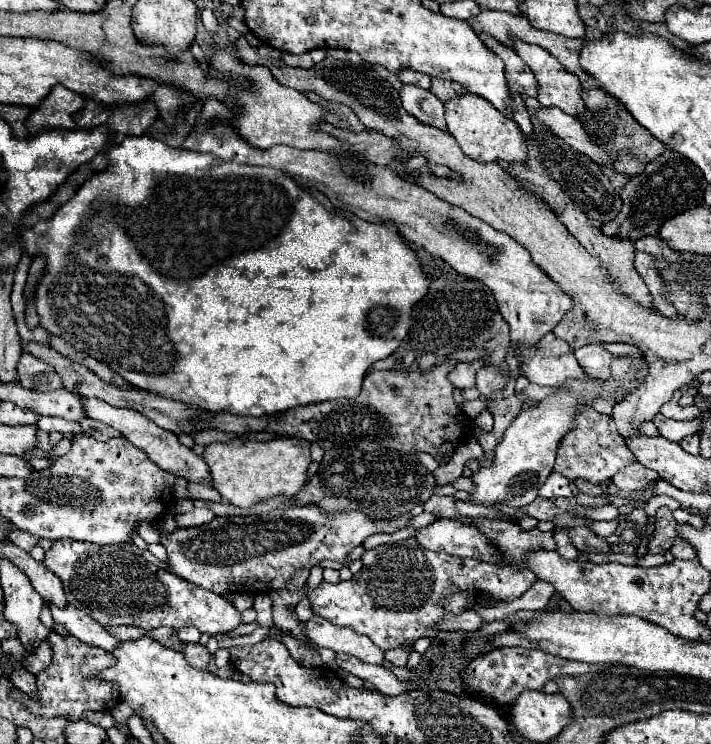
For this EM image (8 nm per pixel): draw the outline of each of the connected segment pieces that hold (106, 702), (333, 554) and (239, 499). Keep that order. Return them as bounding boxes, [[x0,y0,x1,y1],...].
[[12,632,120,720],[160,504,412,594],[202,438,310,508]]

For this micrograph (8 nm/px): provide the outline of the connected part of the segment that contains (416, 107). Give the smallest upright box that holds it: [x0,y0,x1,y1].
[400,84,446,130]

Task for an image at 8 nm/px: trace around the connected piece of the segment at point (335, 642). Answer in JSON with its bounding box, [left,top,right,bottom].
[304,616,384,664]

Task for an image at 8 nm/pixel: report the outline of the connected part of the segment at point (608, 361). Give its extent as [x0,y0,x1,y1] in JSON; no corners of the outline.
[574,342,614,380]

